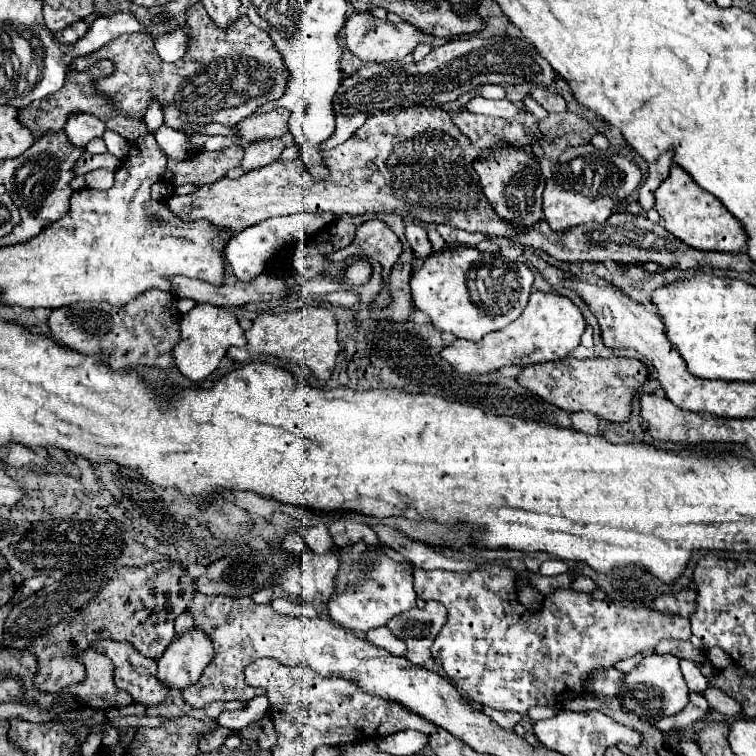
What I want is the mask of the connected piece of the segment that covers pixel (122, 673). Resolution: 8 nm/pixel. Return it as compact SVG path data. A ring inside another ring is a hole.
M100 639L90 649L108 655L114 663L114 683L122 691L130 693L134 701L144 705L158 705L166 699L168 687L156 677L156 659L144 657L126 641Z

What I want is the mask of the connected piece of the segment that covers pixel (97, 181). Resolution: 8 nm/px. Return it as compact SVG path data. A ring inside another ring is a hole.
M94 169L84 175L86 187L90 189L110 189L114 185L114 173L108 169Z

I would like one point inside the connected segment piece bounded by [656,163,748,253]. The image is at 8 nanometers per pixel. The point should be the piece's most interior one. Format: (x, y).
(699, 219)

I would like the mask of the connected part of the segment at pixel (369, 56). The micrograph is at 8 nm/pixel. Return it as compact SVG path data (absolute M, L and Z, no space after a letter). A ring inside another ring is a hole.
M368 11L352 13L344 25L344 43L362 61L376 61L376 63L402 61L408 53L412 53L416 49L416 45L420 41L430 41L430 37L406 21L400 21L400 23L380 21L374 15L370 15Z

